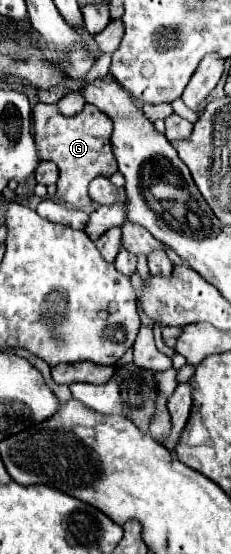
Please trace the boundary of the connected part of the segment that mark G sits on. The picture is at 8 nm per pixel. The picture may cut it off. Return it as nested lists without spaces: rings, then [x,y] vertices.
[[[37,103],[33,109],[33,137],[39,147],[41,161],[53,161],[59,167],[57,199],[73,207],[87,207],[91,203],[87,185],[91,179],[103,175],[111,177],[117,171],[117,161],[109,145],[111,121],[97,107],[85,105],[85,109],[75,117],[65,117],[59,113],[57,105]]]

